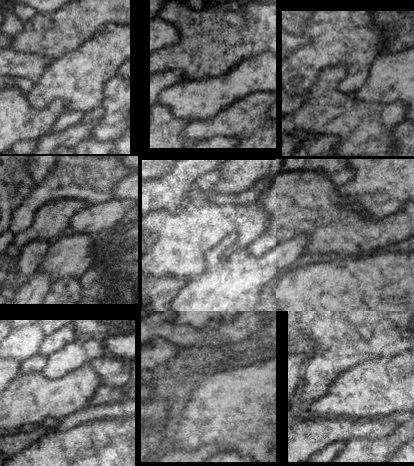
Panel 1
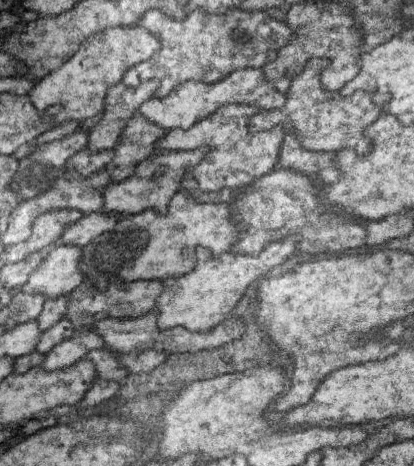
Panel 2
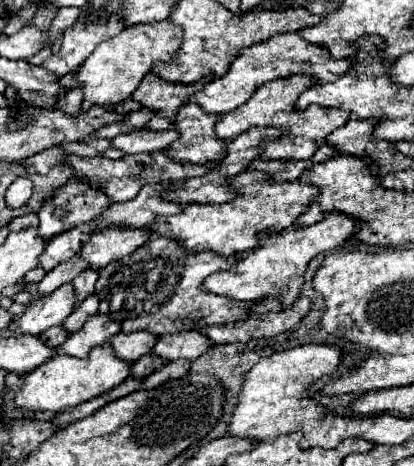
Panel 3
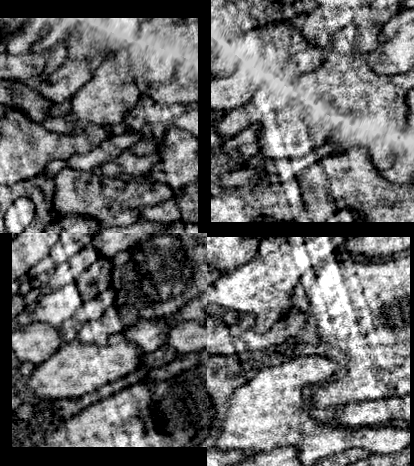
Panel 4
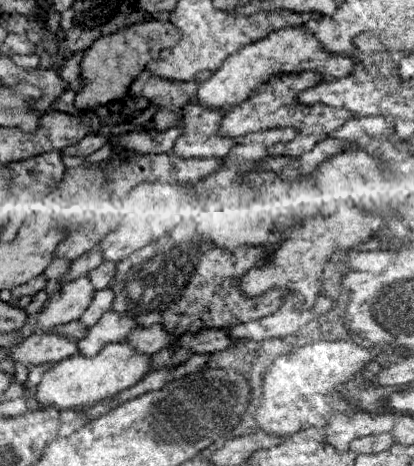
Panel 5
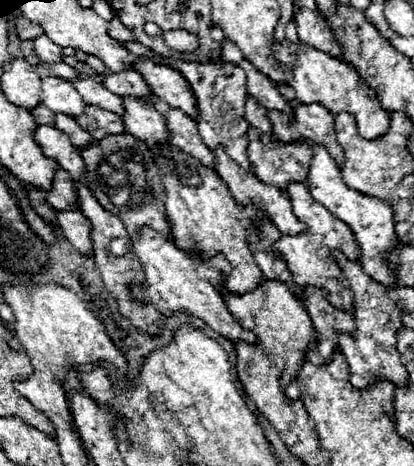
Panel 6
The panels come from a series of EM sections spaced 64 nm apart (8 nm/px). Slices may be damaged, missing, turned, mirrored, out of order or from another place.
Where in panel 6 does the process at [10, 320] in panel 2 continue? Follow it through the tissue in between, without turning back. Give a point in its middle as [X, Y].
[91, 93]

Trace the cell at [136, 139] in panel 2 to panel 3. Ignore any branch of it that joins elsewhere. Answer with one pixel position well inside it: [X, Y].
[198, 145]

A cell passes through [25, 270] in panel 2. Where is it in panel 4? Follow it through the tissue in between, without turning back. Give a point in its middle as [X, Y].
[74, 237]

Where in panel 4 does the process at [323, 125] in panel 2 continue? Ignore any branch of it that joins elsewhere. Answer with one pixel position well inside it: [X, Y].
[382, 100]

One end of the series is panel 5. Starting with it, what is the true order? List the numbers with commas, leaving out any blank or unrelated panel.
5, 3, 4, 6, 1, 2

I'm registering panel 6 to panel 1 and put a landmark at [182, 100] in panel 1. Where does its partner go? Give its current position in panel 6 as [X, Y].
[313, 157]

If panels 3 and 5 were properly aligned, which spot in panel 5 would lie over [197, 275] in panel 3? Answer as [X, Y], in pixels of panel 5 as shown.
[206, 275]

